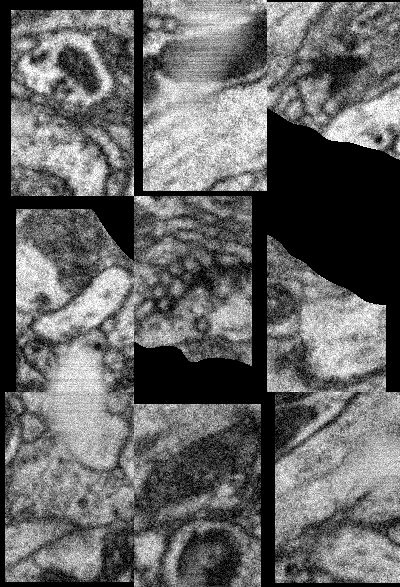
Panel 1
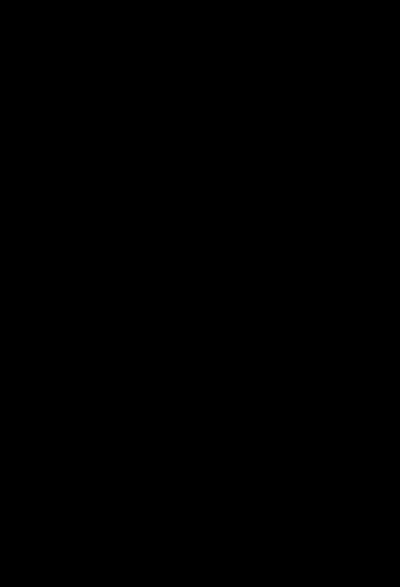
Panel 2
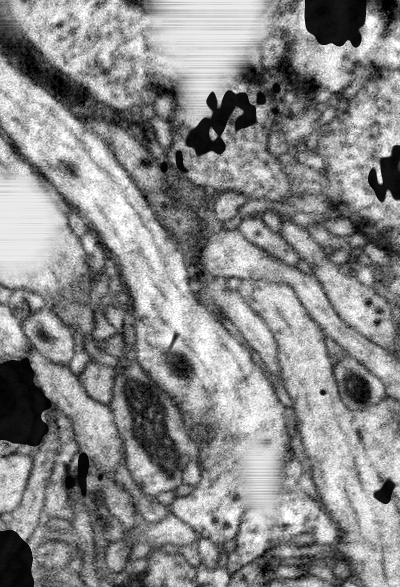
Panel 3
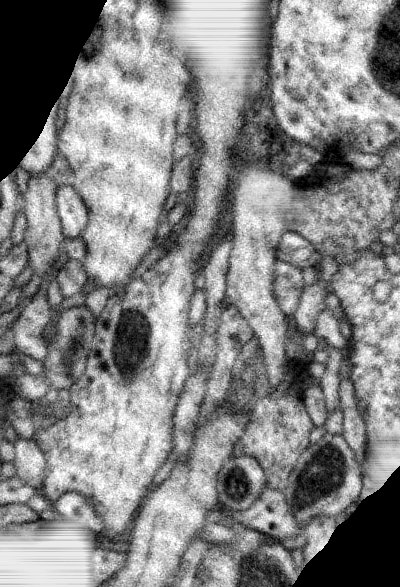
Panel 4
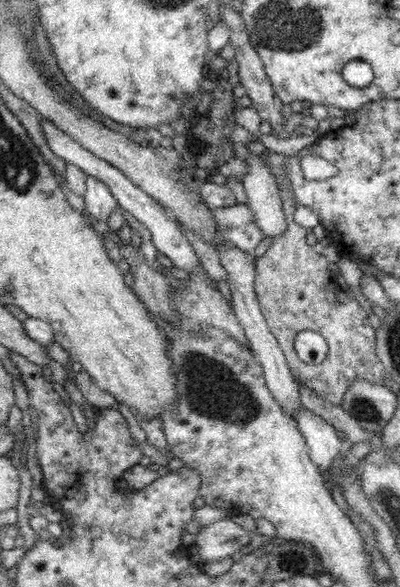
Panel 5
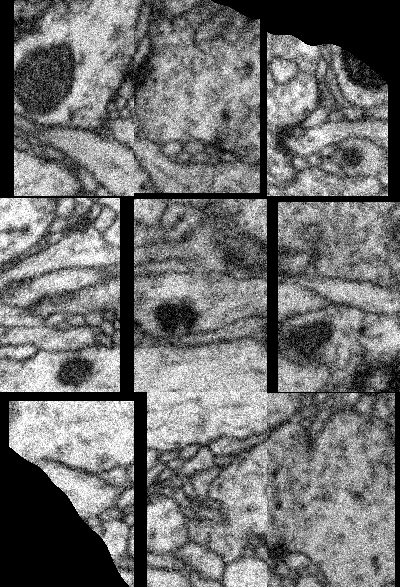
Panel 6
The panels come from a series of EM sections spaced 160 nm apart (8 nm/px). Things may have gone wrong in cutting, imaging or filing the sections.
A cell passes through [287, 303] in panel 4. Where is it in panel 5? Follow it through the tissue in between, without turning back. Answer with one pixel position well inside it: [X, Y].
[238, 225]

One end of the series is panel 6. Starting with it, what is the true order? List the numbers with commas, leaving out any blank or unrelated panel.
6, 5, 4, 3, 1

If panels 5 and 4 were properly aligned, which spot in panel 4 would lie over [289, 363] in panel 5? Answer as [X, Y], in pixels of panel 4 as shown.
[210, 404]

